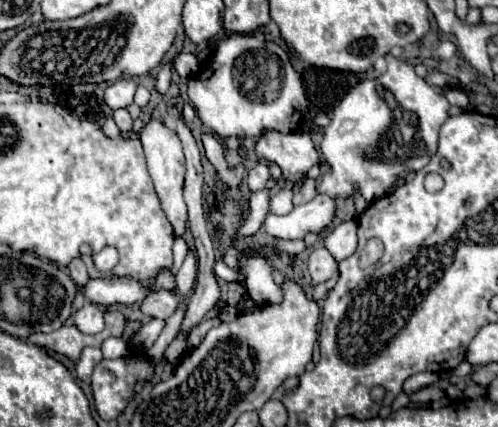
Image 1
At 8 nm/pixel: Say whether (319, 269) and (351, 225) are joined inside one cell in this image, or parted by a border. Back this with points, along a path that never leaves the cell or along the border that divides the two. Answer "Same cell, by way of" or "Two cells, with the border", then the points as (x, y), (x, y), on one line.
Two cells, with the border (321, 243), (328, 249), (328, 252), (330, 252), (330, 254), (332, 254), (332, 256), (334, 256), (334, 258), (339, 263)

